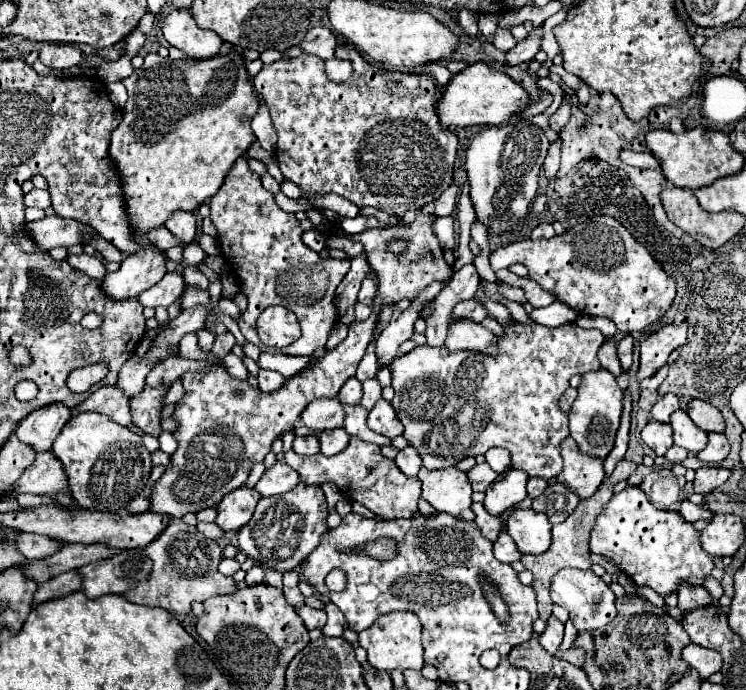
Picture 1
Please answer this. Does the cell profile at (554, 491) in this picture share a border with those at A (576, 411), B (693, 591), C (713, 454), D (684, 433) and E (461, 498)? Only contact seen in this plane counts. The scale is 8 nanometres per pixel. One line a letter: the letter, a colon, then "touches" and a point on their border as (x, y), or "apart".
A: apart
B: apart
C: apart
D: apart
E: apart

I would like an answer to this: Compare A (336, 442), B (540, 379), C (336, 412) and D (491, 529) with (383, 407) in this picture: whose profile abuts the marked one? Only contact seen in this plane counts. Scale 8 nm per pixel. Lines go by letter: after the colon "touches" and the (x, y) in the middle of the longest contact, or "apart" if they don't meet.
A: apart
B: touches (397, 417)
C: apart
D: apart

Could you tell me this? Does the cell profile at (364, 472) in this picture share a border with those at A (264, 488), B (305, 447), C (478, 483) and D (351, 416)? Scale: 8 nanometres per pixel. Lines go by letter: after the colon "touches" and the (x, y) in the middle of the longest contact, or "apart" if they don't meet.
A: touches (294, 470)
B: touches (303, 455)
C: apart
D: touches (365, 440)

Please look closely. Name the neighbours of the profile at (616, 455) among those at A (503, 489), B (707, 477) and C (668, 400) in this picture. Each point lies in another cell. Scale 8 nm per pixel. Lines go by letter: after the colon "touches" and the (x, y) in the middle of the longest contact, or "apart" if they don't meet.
A: apart
B: apart
C: apart

